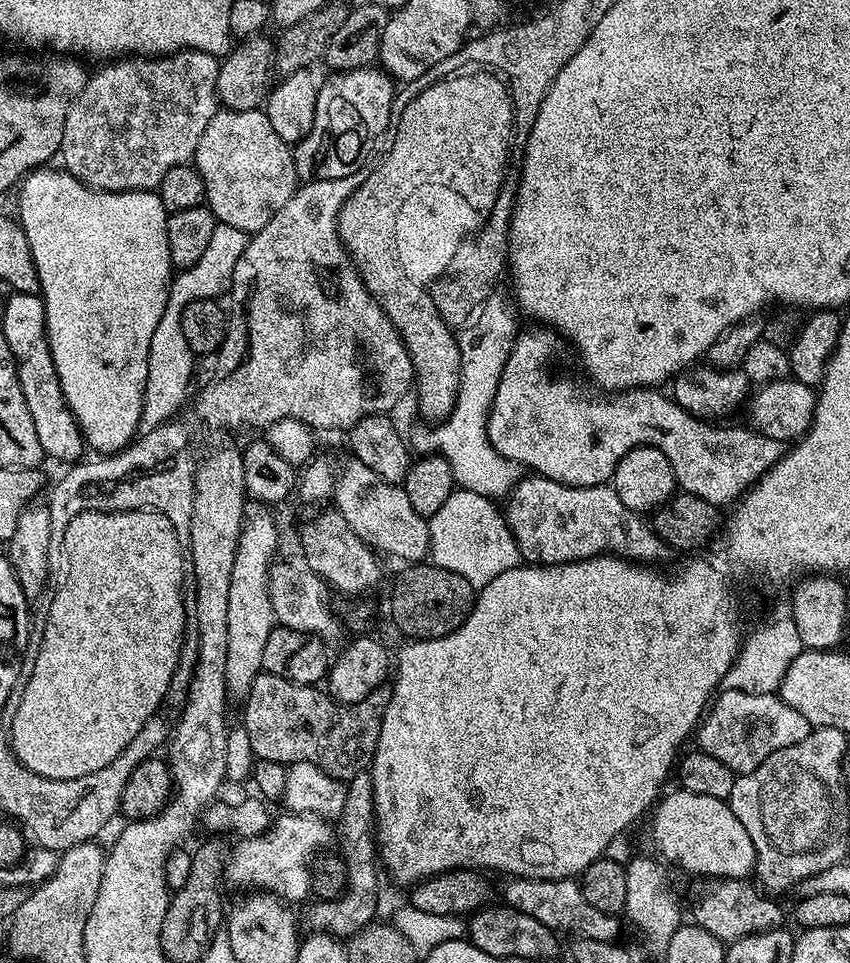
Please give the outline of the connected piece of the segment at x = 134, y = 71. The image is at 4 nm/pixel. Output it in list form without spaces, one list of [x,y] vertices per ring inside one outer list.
[[[184,49],[172,52],[168,56],[160,57],[133,57],[126,56],[114,61],[104,67],[100,72],[94,72],[84,88],[76,96],[75,102],[71,104],[70,113],[66,116],[66,126],[63,127],[62,142],[60,143],[60,159],[62,158],[65,171],[78,178],[88,187],[102,189],[106,192],[129,192],[129,191],[151,191],[157,189],[166,171],[172,170],[174,166],[189,163],[198,146],[198,140],[202,136],[208,122],[212,120],[220,109],[219,96],[217,94],[217,76],[219,70],[219,59],[211,52]]]

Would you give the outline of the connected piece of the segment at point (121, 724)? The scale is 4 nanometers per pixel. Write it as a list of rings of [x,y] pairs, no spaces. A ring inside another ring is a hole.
[[[137,510],[135,512],[83,512],[68,523],[64,531],[63,563],[68,563],[64,572],[64,581],[60,589],[52,596],[52,605],[48,608],[48,617],[44,620],[44,633],[40,636],[40,649],[36,652],[36,661],[32,664],[32,673],[28,681],[23,681],[24,693],[20,696],[20,705],[12,716],[12,748],[15,759],[34,774],[45,776],[51,780],[69,780],[82,778],[86,774],[94,774],[94,770],[102,770],[102,766],[110,766],[126,746],[142,730],[147,720],[153,719],[176,676],[176,667],[180,664],[180,647],[185,647],[186,640],[186,608],[180,605],[186,598],[184,591],[184,572],[186,576],[186,552],[182,547],[182,536],[174,530],[170,518],[161,512]],[[90,568],[112,568],[112,572],[120,576],[92,576]]]

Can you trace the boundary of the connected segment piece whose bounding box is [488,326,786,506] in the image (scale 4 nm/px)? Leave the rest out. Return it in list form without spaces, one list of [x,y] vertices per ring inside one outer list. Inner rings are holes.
[[[547,326],[528,327],[532,328],[525,332],[524,329],[517,331],[502,370],[502,378],[498,378],[498,390],[494,390],[494,402],[488,412],[488,440],[498,454],[531,470],[535,475],[570,486],[608,484],[618,462],[627,452],[647,446],[662,450],[674,470],[674,478],[681,493],[702,498],[707,504],[723,506],[739,501],[761,476],[780,461],[786,451],[781,441],[763,436],[748,426],[711,428],[708,425],[711,423],[692,416],[682,406],[678,406],[671,395],[664,393],[663,396],[655,387],[627,388],[625,392],[592,396],[593,389],[583,388],[572,377],[571,370],[564,368],[570,353],[564,337],[556,329]]]

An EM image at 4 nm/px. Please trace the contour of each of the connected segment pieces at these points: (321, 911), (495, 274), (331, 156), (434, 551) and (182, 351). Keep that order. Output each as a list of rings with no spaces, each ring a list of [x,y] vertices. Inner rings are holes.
[[[371,771],[354,774],[354,778],[347,781],[346,803],[342,806],[342,814],[334,832],[338,837],[338,844],[340,840],[339,855],[346,861],[348,887],[337,900],[317,899],[316,905],[308,912],[308,924],[309,929],[323,930],[337,938],[347,938],[377,919],[376,899],[380,896],[381,873],[378,871],[376,803]]]
[[[509,182],[502,186],[502,194],[492,207],[488,221],[481,226],[473,238],[474,246],[463,248],[451,268],[449,279],[439,277],[430,291],[434,306],[438,306],[438,314],[449,326],[463,326],[474,315],[480,303],[497,287],[500,275],[505,275],[508,259],[508,223],[512,220],[512,205],[516,202],[517,182]]]
[[[355,68],[329,77],[325,84],[319,85],[312,128],[294,144],[296,173],[304,182],[357,175],[361,171],[360,163],[371,154],[376,139],[387,128],[389,131],[394,116],[392,99],[396,92],[398,96],[398,88],[383,68]]]
[[[428,518],[429,555],[433,565],[460,574],[475,590],[485,588],[498,575],[519,565],[521,554],[509,526],[464,524],[464,518]]]
[[[217,223],[202,258],[199,258],[194,266],[175,273],[172,287],[168,289],[166,310],[162,310],[162,319],[154,330],[154,338],[150,338],[144,413],[140,419],[141,433],[169,423],[175,417],[172,415],[183,406],[184,399],[188,396],[194,357],[186,342],[186,334],[182,334],[182,310],[198,298],[220,298],[223,297],[223,292],[225,295],[231,289],[234,266],[238,266],[238,258],[242,258],[249,239],[249,233],[235,229],[234,226]]]

